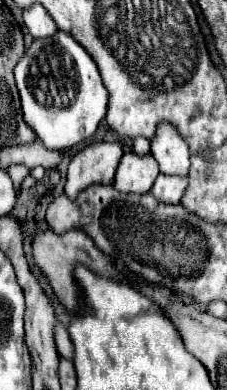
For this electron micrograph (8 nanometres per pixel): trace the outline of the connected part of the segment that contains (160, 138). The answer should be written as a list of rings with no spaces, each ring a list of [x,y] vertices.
[[[162,123],[156,137],[152,139],[152,157],[160,165],[160,173],[188,177],[190,151],[188,143],[180,137],[174,125]]]

